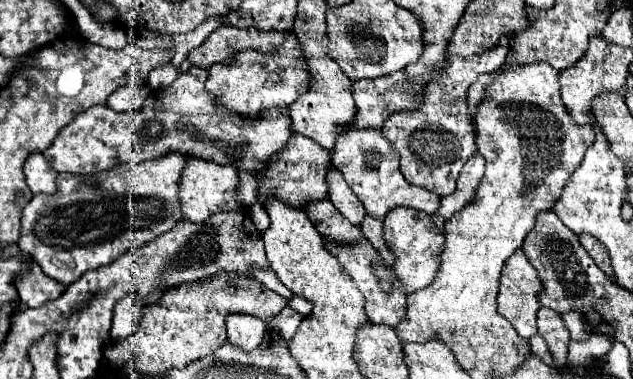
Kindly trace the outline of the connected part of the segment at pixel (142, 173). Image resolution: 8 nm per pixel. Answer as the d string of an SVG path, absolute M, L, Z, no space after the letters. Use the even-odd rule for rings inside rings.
M167 153L159 159L139 165L115 165L109 171L101 171L89 177L61 173L57 177L57 193L35 195L23 209L21 237L17 243L19 249L29 251L29 255L41 265L43 273L63 285L71 285L85 271L113 263L123 253L167 233L183 219L179 203L179 181L185 161L187 157L183 153Z

